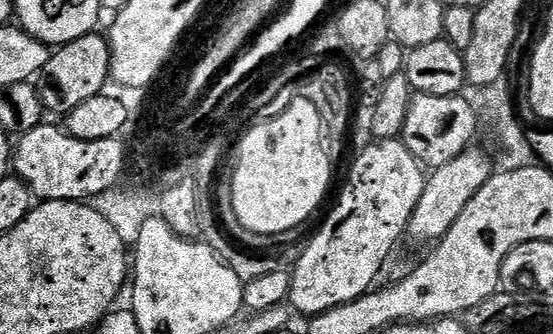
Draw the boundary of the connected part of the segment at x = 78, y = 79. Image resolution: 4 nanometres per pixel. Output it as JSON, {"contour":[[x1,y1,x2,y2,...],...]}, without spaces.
{"contour":[[90,34,60,45,45,63,45,69,39,73,39,91,46,113,62,112,68,114,88,99,104,93,111,80,112,54,109,41,104,35]]}

